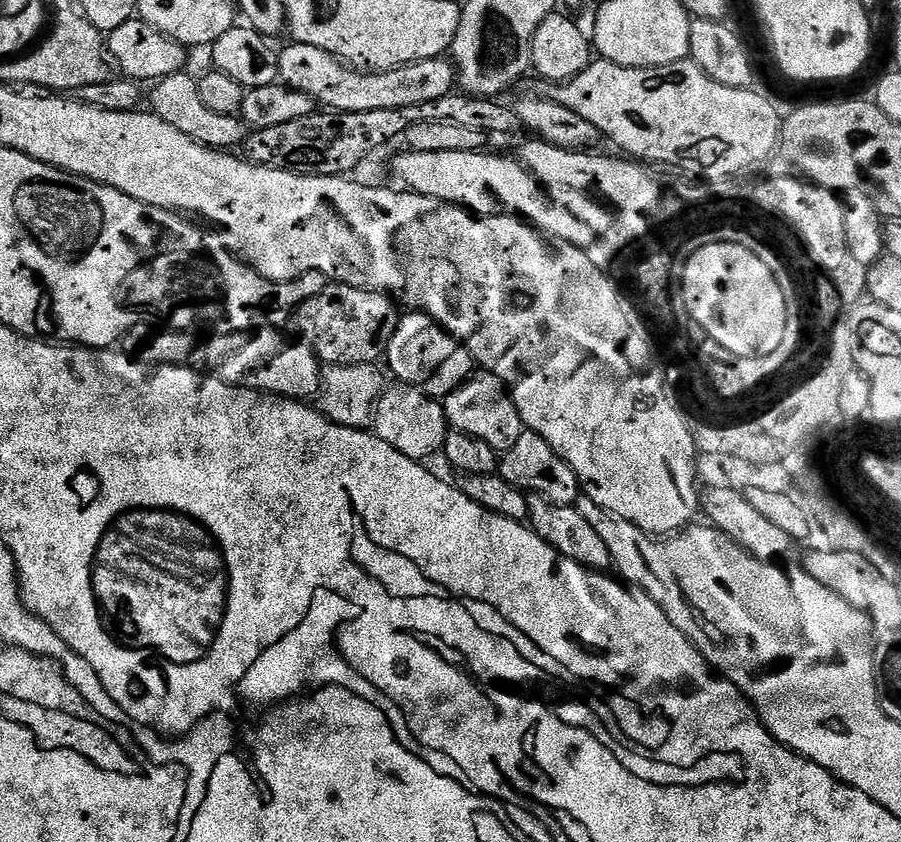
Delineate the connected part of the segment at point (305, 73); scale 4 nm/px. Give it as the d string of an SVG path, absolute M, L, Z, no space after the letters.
M288 42L278 52L280 80L302 94L310 94L317 105L337 112L389 110L404 106L422 106L423 103L438 102L454 92L458 84L455 67L451 59L435 56L391 68L385 72L357 70L318 46Z

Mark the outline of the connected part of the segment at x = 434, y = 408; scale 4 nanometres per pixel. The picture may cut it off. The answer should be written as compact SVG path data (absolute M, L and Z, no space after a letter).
M399 382L385 387L376 404L374 413L374 431L381 436L398 454L406 454L406 458L428 462L432 455L439 453L448 437L448 420L444 417L444 405L437 397L428 396L422 390L412 388Z

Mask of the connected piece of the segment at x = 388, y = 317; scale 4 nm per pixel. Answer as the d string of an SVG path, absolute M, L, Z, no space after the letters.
M330 282L322 294L296 309L294 324L296 320L299 339L320 357L321 365L362 365L377 363L387 353L399 317L399 305L387 293Z

